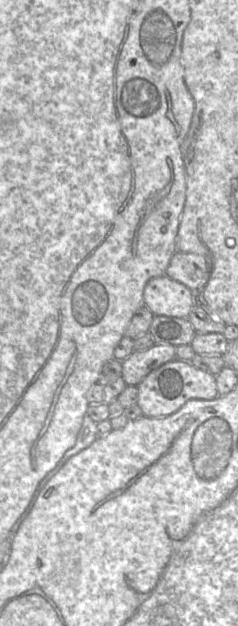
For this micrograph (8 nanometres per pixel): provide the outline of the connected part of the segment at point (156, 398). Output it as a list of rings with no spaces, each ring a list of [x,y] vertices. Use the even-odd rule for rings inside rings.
[[[174,359],[151,371],[137,386],[137,404],[142,417],[166,417],[190,400],[210,400],[218,396],[215,375],[194,367],[190,361]]]

